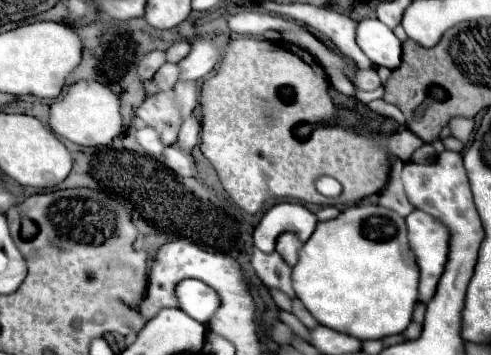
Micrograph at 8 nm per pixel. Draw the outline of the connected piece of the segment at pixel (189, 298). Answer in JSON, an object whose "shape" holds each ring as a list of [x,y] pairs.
{"shape":[[[184,279],[178,283],[176,299],[178,299],[178,307],[186,315],[190,315],[192,319],[204,325],[208,323],[212,313],[218,309],[216,291],[208,289],[208,285],[194,279]]]}

